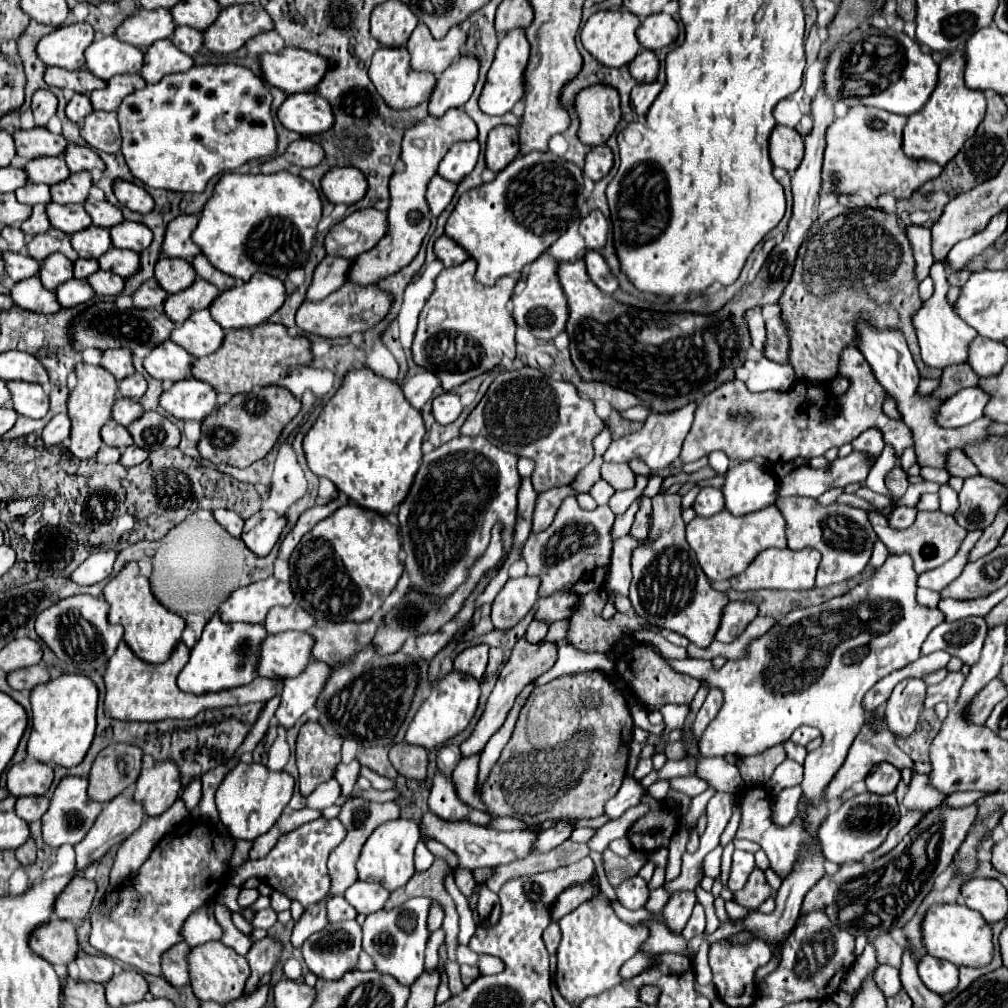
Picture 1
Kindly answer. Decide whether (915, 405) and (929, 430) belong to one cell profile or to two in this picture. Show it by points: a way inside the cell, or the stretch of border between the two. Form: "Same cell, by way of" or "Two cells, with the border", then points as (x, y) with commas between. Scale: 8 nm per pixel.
Same cell, by way of (927, 416)

